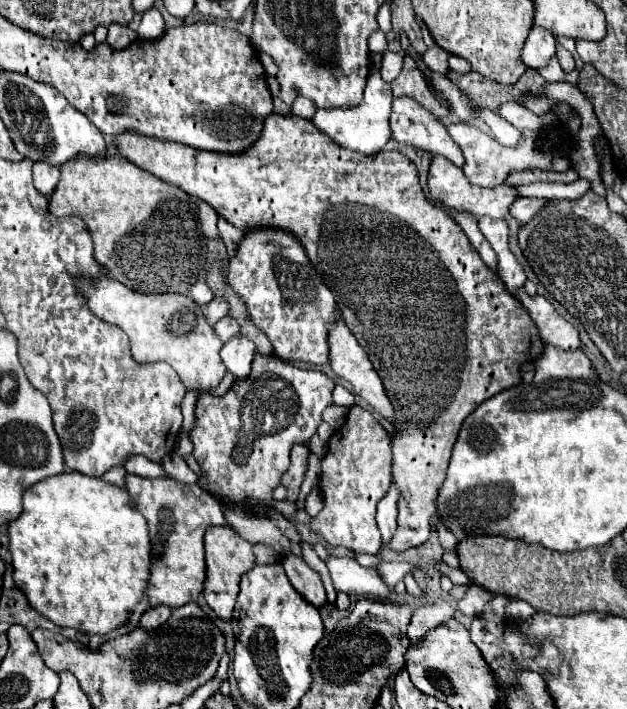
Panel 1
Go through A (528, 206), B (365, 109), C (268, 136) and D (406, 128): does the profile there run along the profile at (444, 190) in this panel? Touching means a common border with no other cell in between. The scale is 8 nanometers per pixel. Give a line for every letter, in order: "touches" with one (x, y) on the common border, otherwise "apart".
A: touches (511, 204)
B: apart
C: touches (439, 205)
D: touches (447, 159)

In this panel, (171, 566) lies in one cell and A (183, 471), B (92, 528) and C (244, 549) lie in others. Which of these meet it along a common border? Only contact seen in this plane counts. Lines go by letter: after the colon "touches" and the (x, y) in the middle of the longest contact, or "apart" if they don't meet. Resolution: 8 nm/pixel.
A: touches (180, 481)
B: touches (150, 552)
C: touches (204, 552)

